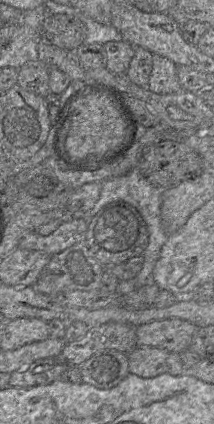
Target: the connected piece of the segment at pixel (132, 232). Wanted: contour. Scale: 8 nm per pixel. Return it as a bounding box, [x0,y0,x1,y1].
[85,201,149,267]

